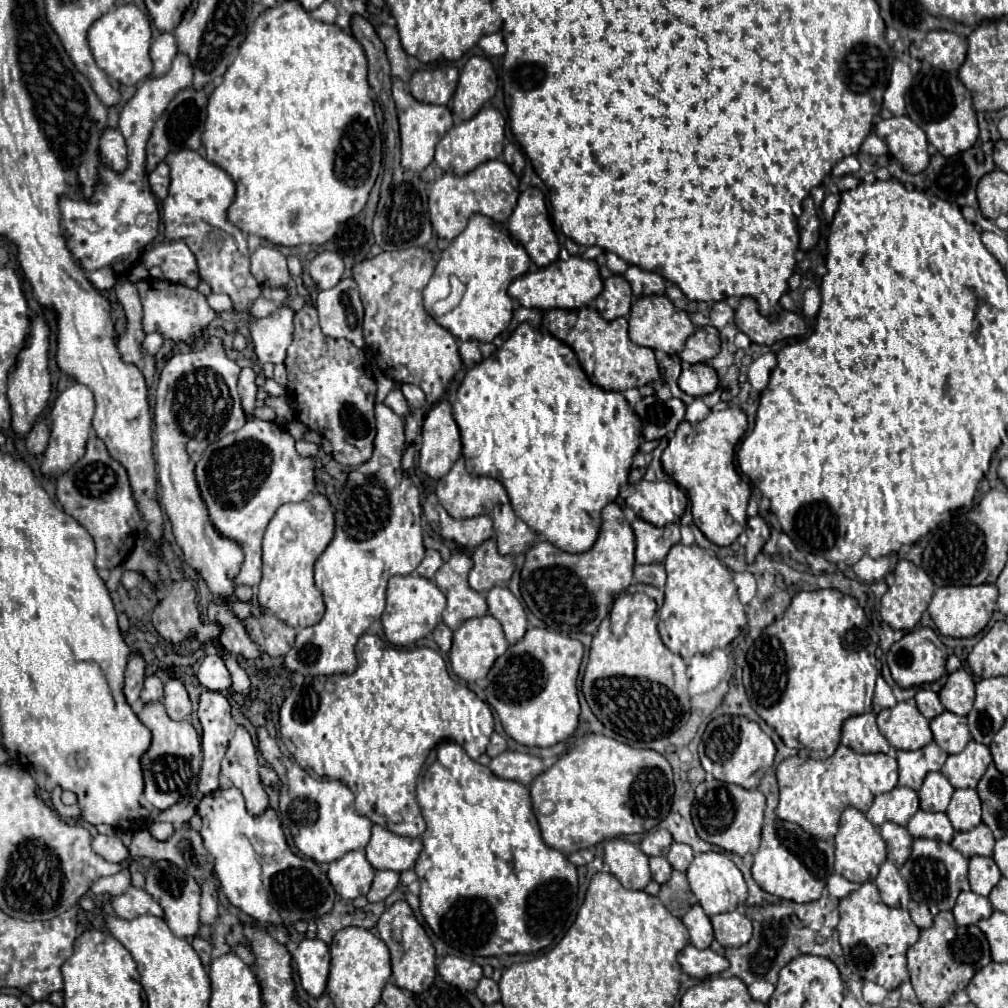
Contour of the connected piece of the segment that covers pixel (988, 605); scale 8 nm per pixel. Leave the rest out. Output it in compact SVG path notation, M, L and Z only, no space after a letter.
M980 584L980 586L942 586L932 596L928 612L942 636L952 638L970 638L984 630L990 622L994 608L996 608L998 588L994 584Z

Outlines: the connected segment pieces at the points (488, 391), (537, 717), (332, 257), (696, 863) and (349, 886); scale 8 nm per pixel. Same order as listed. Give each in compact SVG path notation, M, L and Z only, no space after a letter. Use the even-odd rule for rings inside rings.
M520 324L514 334L504 342L502 348L498 348L492 356L488 356L486 360L482 360L480 364L476 364L474 368L470 368L458 388L458 396L456 402L452 404L452 414L454 420L460 428L460 436L462 436L462 456L466 460L468 472L476 474L476 476L492 476L498 482L504 484L512 508L516 510L518 518L524 518L524 522L528 522L528 526L532 526L534 532L542 534L548 542L552 542L554 546L558 546L564 552L588 552L600 532L600 524L602 524L602 508L610 502L614 502L620 494L620 488L628 482L628 474L634 462L634 456L640 448L642 442L642 422L640 416L630 408L628 400L624 398L622 392L610 392L604 390L596 384L592 384L588 380L588 376L584 374L578 356L574 354L574 350L564 344L562 340L558 340L552 334L542 334L538 330L534 330L530 324Z
M550 627L528 628L524 638L512 644L488 672L486 702L496 710L508 736L524 746L554 746L566 740L578 726L578 670L584 646Z
M320 252L308 268L312 280L318 284L320 290L328 290L336 286L344 274L344 262L336 252Z
M704 852L696 854L692 864L686 870L690 888L694 896L698 898L700 906L708 916L716 916L722 912L732 912L737 909L738 904L746 902L748 898L748 886L744 882L742 872L736 868L736 864L722 852Z
M352 850L344 854L340 860L334 860L328 870L328 878L336 888L336 892L342 898L350 898L350 900L368 894L374 874L376 870L366 860L362 850Z

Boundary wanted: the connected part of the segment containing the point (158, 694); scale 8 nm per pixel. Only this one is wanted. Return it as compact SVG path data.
M148 676L146 682L144 682L144 690L142 690L142 702L148 704L148 702L158 702L164 698L164 684L158 676Z

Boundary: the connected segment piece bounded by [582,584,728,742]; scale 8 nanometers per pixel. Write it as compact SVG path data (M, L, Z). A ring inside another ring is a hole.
M632 584L612 604L610 614L594 634L588 666L582 678L582 692L594 716L616 734L634 742L652 742L670 736L676 728L688 722L690 694L704 694L714 690L728 672L728 658L724 650L710 654L696 654L688 664L670 652L658 634L658 610L664 592L648 584ZM690 678L690 694L688 694Z

